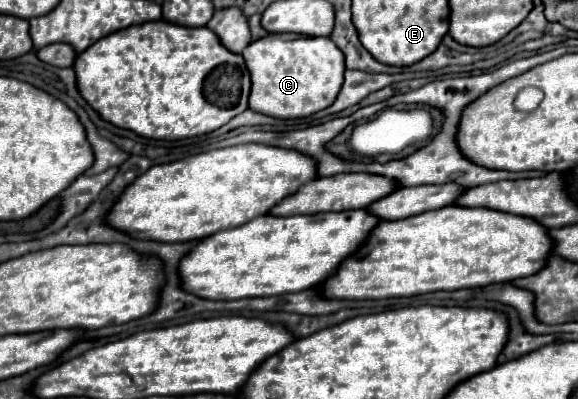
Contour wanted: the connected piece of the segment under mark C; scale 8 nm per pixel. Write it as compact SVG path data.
M267 35L253 41L243 51L245 65L251 75L249 109L277 119L309 117L335 101L343 85L343 53L327 41L327 37L305 35Z

